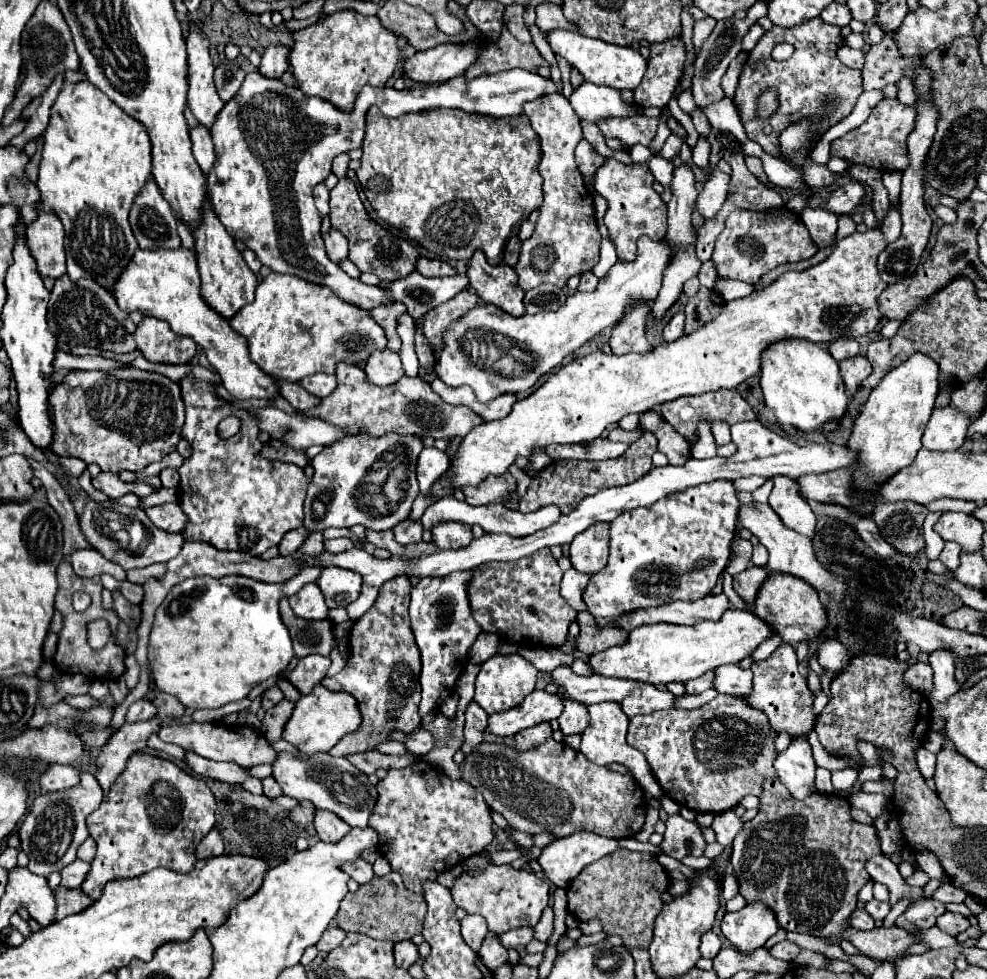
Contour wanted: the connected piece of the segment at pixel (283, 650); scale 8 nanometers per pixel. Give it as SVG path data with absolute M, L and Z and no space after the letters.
M305 568L303 572L281 584L267 584L245 576L199 576L177 584L157 608L149 638L149 662L157 690L175 696L187 710L221 708L229 702L239 702L247 698L253 686L281 674L295 652L277 604L283 598L299 592L301 586L305 586L307 582L315 582L319 574L321 572L317 568Z

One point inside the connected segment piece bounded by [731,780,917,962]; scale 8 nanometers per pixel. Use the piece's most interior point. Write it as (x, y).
(814, 889)

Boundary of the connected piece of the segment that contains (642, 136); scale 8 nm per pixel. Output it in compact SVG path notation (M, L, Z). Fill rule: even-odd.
M644 115L629 116L629 118L611 118L601 120L597 126L605 138L621 138L621 142L631 148L635 144L649 146L655 136L655 126L658 126L659 118Z

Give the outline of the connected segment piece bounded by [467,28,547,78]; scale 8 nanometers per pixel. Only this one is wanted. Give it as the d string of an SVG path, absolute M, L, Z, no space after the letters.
M505 28L501 38L493 44L487 44L475 64L467 68L467 78L475 78L481 74L495 74L511 68L525 68L537 70L539 66L547 66L545 58L539 54L535 46L527 46L515 40L515 36Z

